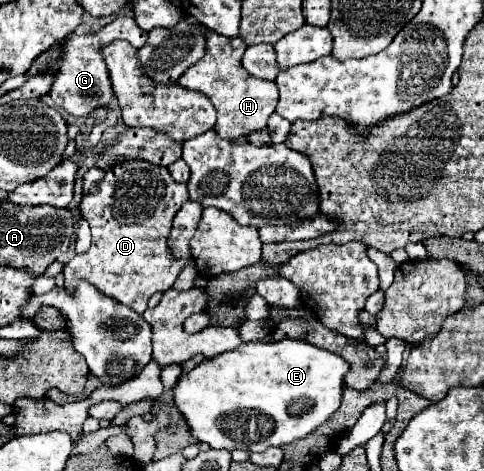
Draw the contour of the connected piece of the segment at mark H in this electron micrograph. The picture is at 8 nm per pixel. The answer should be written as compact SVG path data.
M210 31L206 41L208 41L206 55L194 67L190 67L182 75L182 79L178 79L178 83L182 83L182 87L186 89L204 93L212 101L212 105L218 111L218 121L214 131L222 139L236 139L240 135L250 135L252 131L264 129L268 117L276 109L276 101L278 101L276 83L256 79L242 67L242 55L246 51L246 43L240 37L228 39L224 35Z

